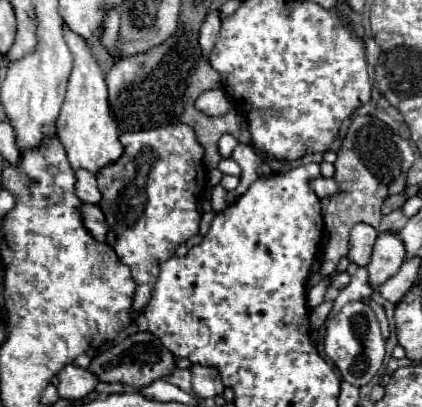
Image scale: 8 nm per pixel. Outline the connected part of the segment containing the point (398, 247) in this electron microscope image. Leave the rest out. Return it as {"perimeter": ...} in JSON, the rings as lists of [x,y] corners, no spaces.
{"perimeter":[[[392,232],[380,234],[374,244],[370,264],[366,266],[370,286],[378,288],[382,282],[392,278],[400,270],[404,258],[406,258],[406,250],[404,244],[398,240],[398,236]]]}

